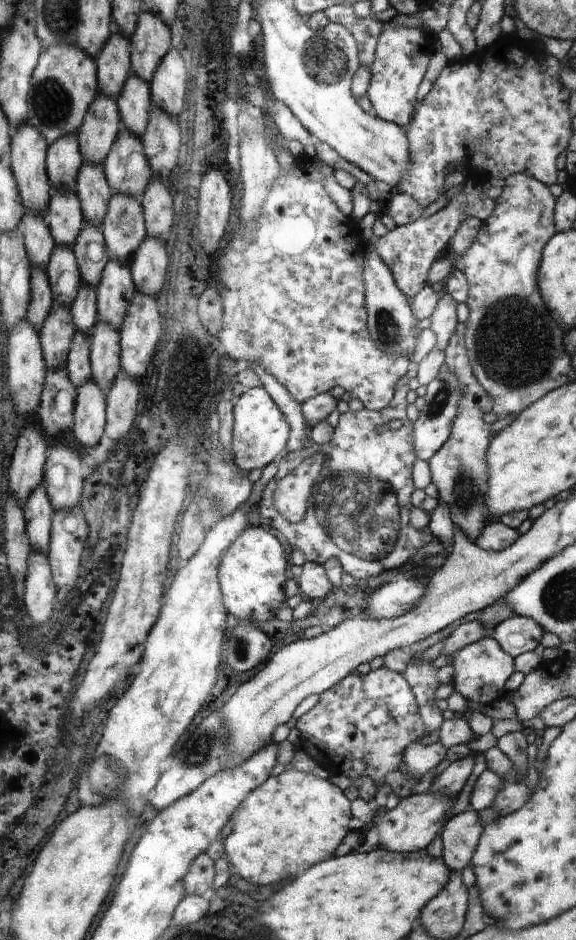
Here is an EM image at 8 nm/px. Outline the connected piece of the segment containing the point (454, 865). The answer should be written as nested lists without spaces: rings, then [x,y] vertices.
[[[472,808],[454,815],[440,833],[443,851],[442,860],[452,872],[460,872],[470,864],[479,843],[483,825],[479,813]]]

